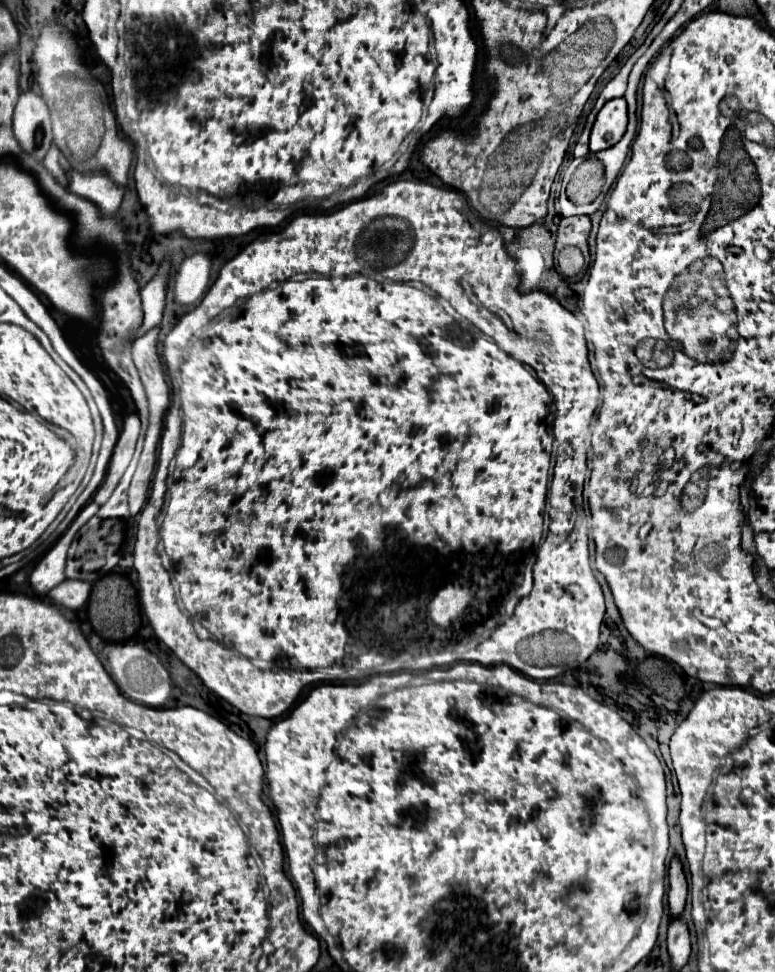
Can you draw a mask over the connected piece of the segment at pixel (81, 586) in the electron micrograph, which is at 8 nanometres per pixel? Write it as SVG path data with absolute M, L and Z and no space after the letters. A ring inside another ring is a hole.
M64 580L60 586L56 586L52 592L48 592L48 598L54 604L62 604L66 608L80 608L92 590L92 582L88 580Z

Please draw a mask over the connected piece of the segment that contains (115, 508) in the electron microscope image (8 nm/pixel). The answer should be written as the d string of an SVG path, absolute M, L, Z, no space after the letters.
M138 456L130 462L130 466L124 472L118 488L114 490L114 494L110 496L110 500L100 508L98 516L130 516L130 512L128 512L128 486L130 486L130 480L134 476L136 464L138 464Z

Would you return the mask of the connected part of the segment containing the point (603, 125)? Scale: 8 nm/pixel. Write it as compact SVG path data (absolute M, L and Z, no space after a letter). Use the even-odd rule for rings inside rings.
M624 98L608 100L596 116L592 134L590 134L590 152L600 152L614 146L626 130L628 110Z

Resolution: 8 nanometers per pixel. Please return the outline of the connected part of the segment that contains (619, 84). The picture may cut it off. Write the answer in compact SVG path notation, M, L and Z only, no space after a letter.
M616 74L608 84L606 88L602 90L600 96L624 96L624 90L626 90L626 84L628 84L628 74Z

